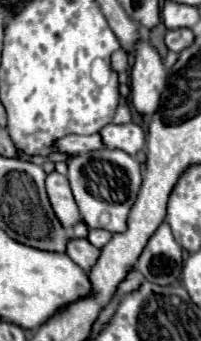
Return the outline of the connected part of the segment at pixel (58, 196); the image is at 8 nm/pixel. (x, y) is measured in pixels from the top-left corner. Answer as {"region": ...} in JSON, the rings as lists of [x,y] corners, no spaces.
{"region":[[[52,172],[46,178],[46,190],[48,190],[48,198],[50,204],[58,216],[58,220],[62,222],[64,228],[72,228],[74,224],[80,222],[80,214],[78,214],[78,206],[70,194],[70,184],[68,178]]]}

